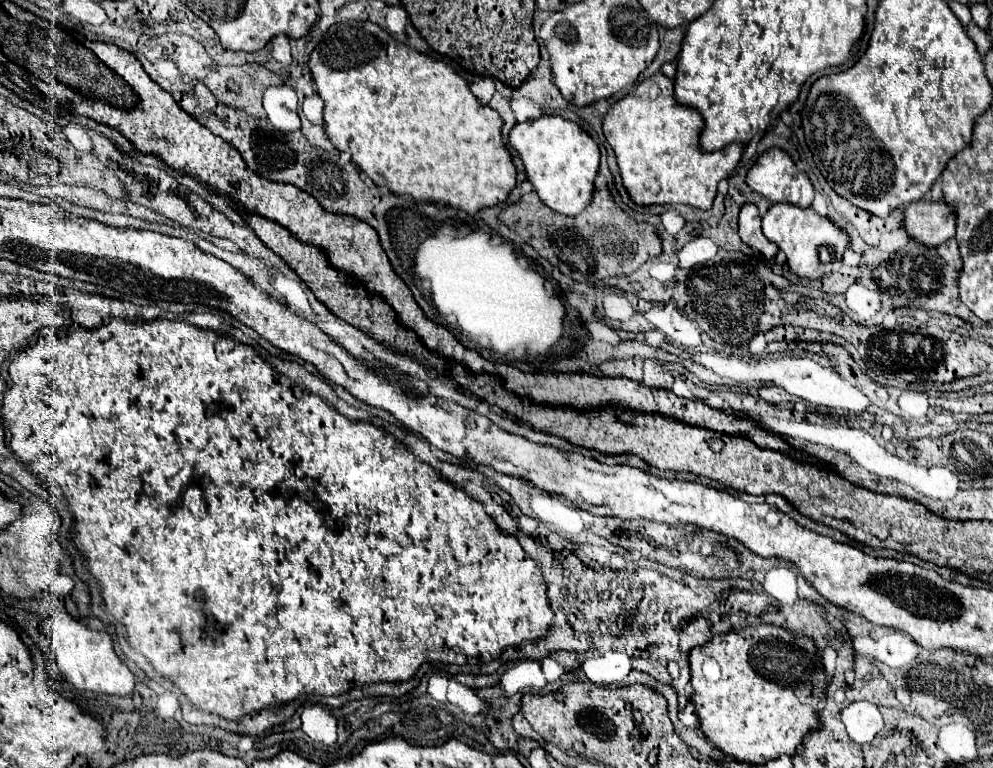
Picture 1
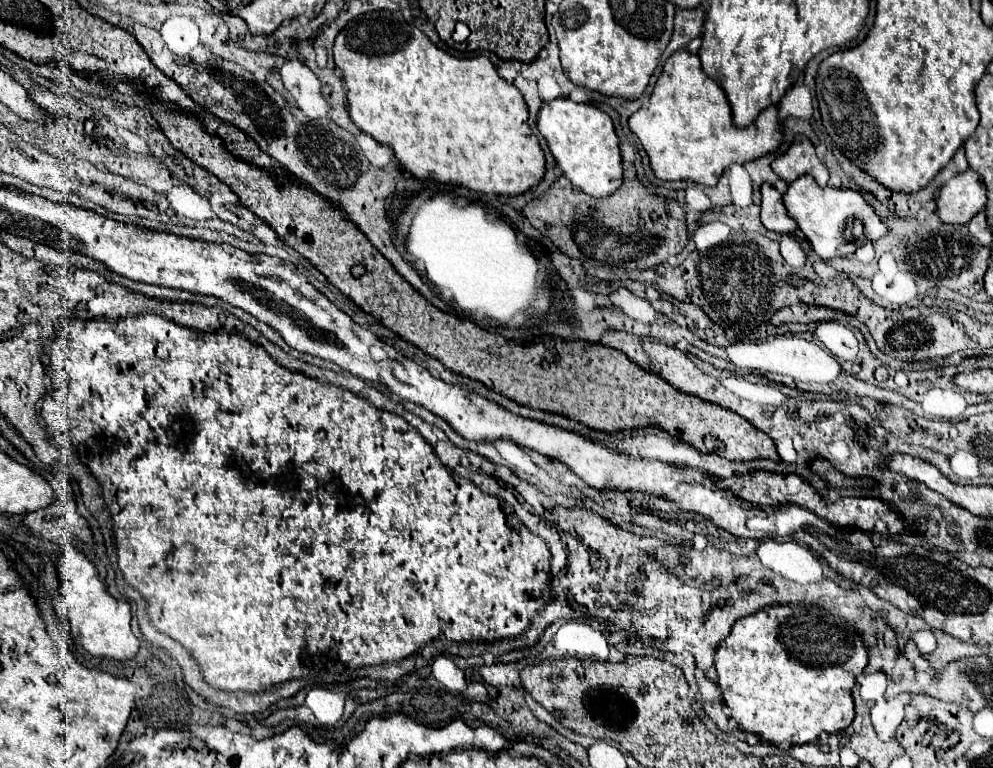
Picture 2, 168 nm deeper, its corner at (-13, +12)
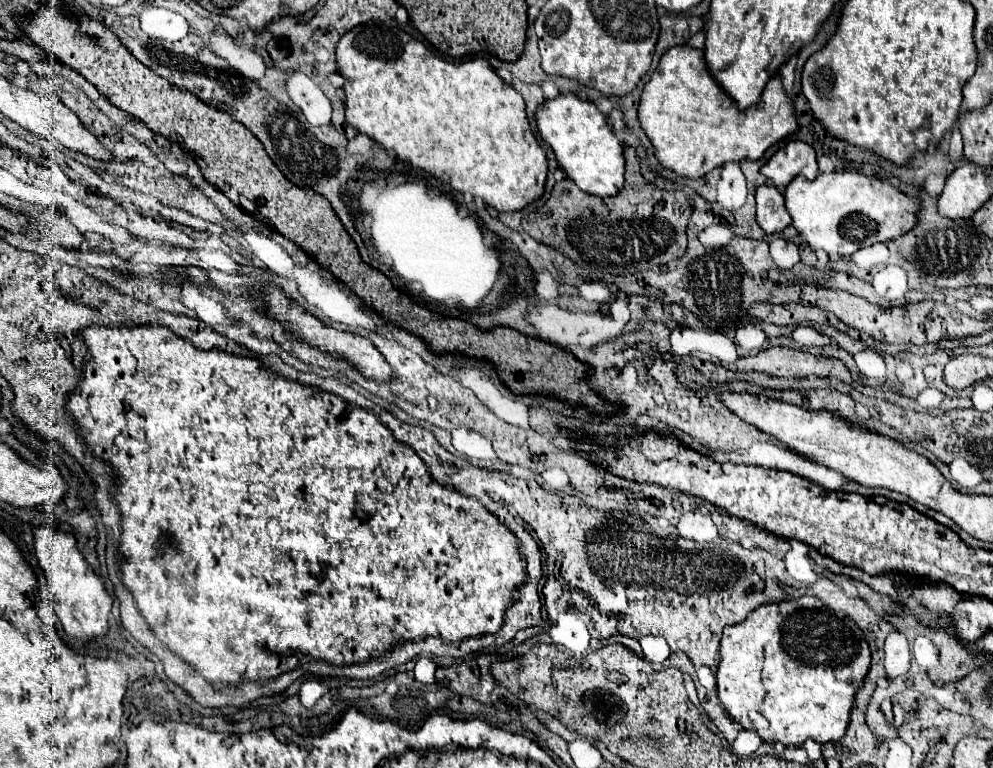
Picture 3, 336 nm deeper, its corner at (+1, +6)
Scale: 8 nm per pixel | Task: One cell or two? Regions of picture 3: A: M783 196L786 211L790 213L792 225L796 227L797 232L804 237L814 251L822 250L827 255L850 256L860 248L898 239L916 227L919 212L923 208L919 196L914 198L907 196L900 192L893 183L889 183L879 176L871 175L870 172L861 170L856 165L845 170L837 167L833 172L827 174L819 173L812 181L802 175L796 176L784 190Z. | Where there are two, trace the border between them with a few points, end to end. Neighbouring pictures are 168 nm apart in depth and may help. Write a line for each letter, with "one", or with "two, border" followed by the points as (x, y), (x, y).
A: one

